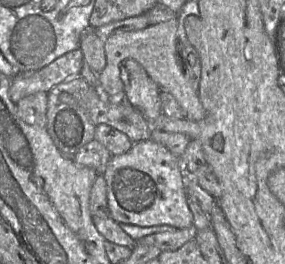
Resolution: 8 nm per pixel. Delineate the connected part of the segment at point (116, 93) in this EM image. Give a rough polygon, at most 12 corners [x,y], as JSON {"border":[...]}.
{"border":[[177,16],[104,40],[101,92],[124,98],[120,64],[137,61],[186,118],[205,109],[184,75]]}

